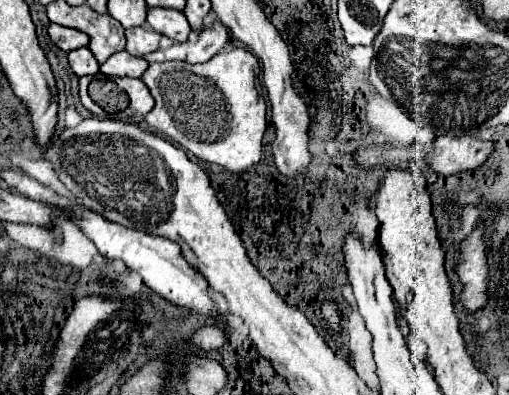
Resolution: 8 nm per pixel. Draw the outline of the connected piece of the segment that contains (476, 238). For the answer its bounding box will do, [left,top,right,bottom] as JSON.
[456,229,488,311]

